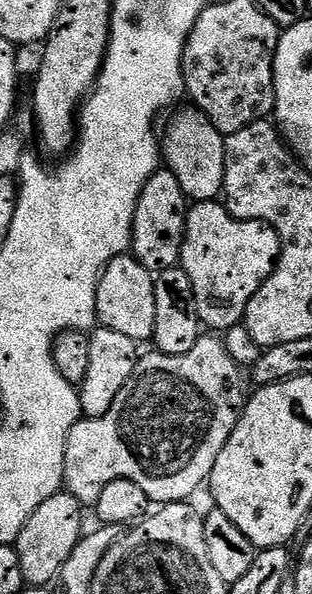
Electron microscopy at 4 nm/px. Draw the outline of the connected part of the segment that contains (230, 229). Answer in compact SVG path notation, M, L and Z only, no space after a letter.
M197 201L190 206L189 214L185 216L185 236L183 237L183 249L181 250L181 262L179 264L191 277L191 289L195 293L195 305L201 318L202 324L206 328L214 327L217 331L229 331L233 326L240 324L247 313L247 305L255 293L259 293L261 286L267 281L270 273L277 268L277 258L281 255L281 239L277 235L277 230L271 224L260 219L246 219L244 221L237 218L236 214L224 202L221 201Z

